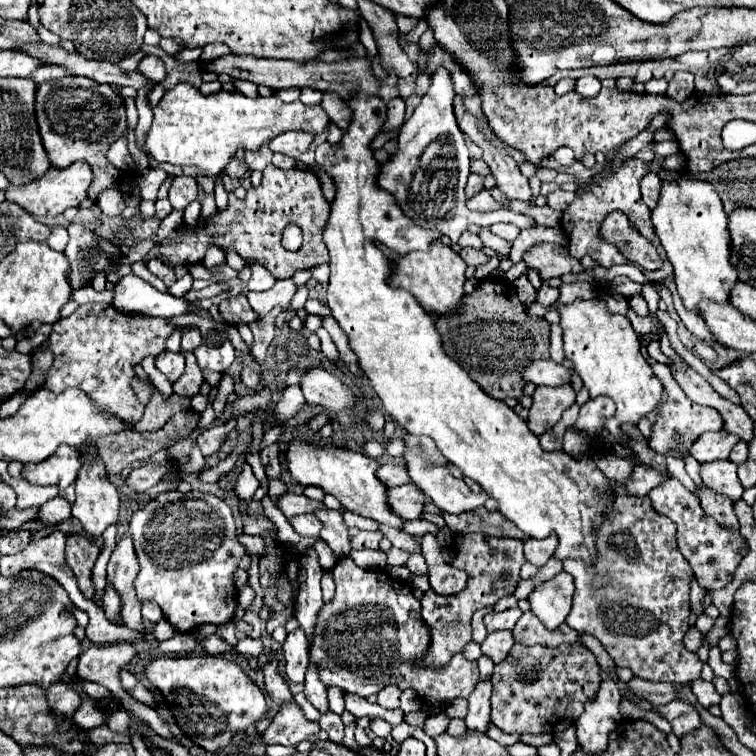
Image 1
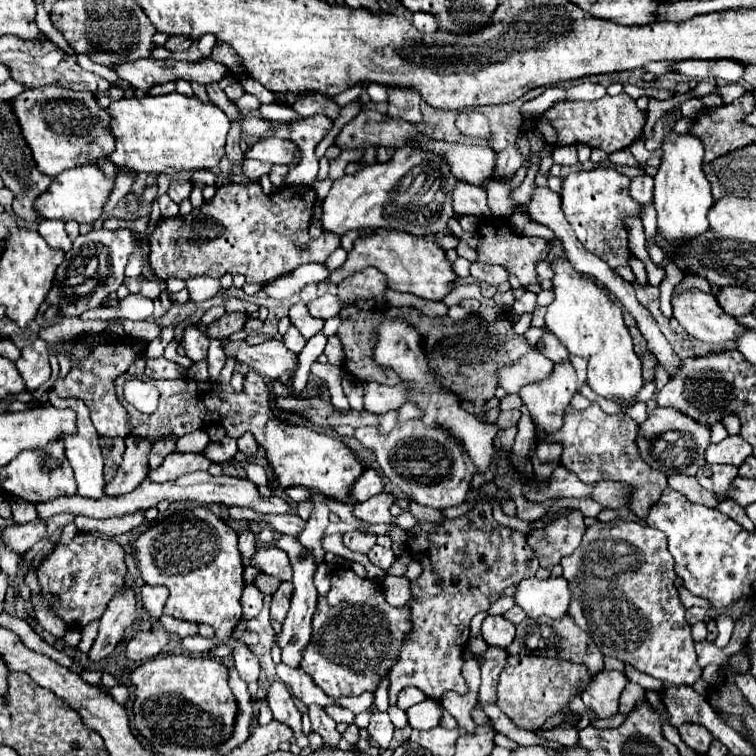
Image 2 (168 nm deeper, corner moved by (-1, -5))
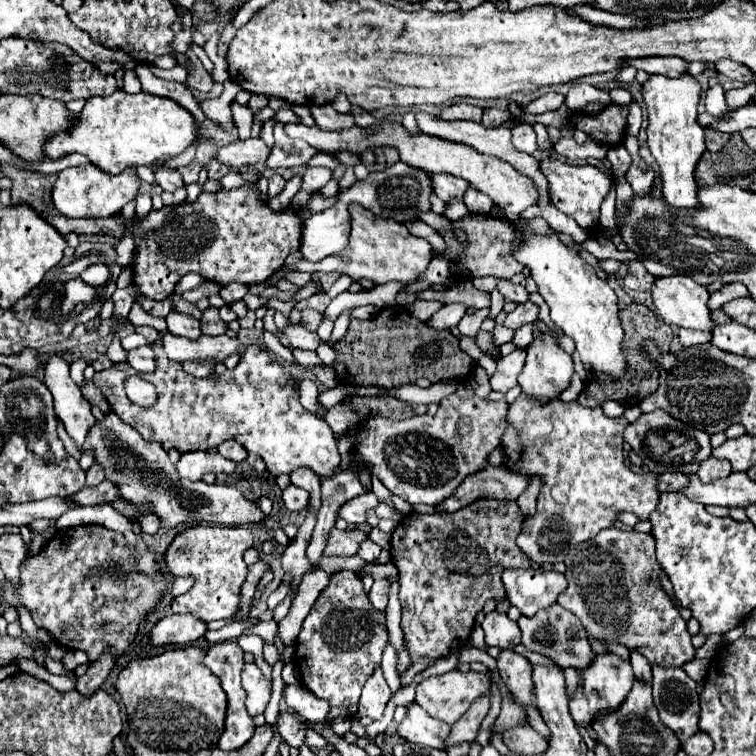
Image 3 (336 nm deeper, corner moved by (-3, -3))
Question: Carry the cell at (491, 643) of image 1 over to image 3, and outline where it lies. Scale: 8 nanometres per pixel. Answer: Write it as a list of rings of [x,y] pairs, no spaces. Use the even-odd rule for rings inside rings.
[[[483,695],[483,697],[475,699],[471,703],[471,707],[467,709],[467,713],[455,725],[451,725],[451,735],[447,739],[447,745],[455,745],[461,741],[471,743],[477,737],[477,731],[481,727],[483,717],[489,711],[489,707],[491,707],[491,695]]]

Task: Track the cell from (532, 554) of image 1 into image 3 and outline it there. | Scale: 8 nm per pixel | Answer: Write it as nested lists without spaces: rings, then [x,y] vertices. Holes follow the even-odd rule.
[[[519,395],[507,413],[507,433],[501,439],[505,449],[505,465],[525,475],[541,475],[543,487],[537,499],[537,513],[525,519],[517,537],[517,545],[531,557],[533,563],[559,563],[567,551],[577,543],[595,537],[601,529],[611,527],[619,511],[631,511],[641,521],[647,521],[659,503],[659,489],[655,487],[655,473],[635,473],[623,463],[623,429],[629,425],[625,417],[611,419],[601,407],[583,407],[577,401],[565,403],[551,399],[547,405],[539,405],[533,397]]]

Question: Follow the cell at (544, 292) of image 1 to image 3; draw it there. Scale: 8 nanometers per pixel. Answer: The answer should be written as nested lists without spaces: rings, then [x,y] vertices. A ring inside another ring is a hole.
[[[533,321],[533,323],[527,323],[527,325],[523,325],[521,329],[517,329],[517,331],[515,331],[515,337],[513,337],[513,343],[515,343],[517,347],[525,349],[525,347],[533,341],[533,331],[537,329],[537,323],[539,323],[539,321]]]

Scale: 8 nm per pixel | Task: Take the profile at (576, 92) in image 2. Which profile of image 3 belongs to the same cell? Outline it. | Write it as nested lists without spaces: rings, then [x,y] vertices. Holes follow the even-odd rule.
[[[579,83],[579,85],[573,85],[567,93],[567,99],[565,99],[565,105],[571,109],[571,111],[583,111],[587,105],[599,105],[599,107],[605,107],[611,103],[611,97],[609,97],[609,91],[605,89],[599,89],[599,87],[593,87],[593,85],[585,85],[585,83]]]

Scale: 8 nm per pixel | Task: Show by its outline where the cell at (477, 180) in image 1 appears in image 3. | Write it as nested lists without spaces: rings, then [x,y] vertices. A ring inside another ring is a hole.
[[[515,125],[513,127],[513,145],[519,151],[527,151],[529,155],[537,151],[537,141],[535,141],[535,131],[531,125]]]

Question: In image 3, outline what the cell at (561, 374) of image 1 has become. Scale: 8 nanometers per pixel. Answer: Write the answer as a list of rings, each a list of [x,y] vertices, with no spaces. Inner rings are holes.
[[[517,349],[497,361],[497,371],[491,377],[493,391],[507,393],[511,387],[517,385],[517,375],[521,373],[521,369],[525,365],[525,357],[527,357],[525,349]]]

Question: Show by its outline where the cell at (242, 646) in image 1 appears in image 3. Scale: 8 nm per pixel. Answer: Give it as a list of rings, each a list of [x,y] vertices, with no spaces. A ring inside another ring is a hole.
[[[373,673],[365,683],[365,701],[361,701],[361,715],[373,721],[379,721],[383,717],[389,697],[391,697],[391,691],[383,673]]]

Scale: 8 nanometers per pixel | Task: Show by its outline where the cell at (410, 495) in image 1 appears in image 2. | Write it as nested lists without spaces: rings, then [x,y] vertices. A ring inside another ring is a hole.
[[[379,493],[373,499],[367,499],[365,503],[357,503],[353,507],[353,517],[365,523],[391,523],[393,515],[389,513],[389,507],[393,505],[393,501],[393,495]]]

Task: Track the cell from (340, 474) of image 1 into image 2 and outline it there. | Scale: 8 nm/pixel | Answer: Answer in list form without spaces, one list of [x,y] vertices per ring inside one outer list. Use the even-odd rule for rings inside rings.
[[[255,371],[243,377],[243,389],[235,391],[231,385],[225,383],[199,383],[189,377],[181,377],[175,381],[155,381],[155,387],[161,393],[159,407],[153,415],[139,413],[135,407],[123,401],[123,383],[130,378],[125,373],[115,379],[117,397],[121,399],[123,407],[127,409],[127,423],[133,437],[139,439],[169,439],[169,437],[183,437],[197,429],[207,429],[209,425],[217,423],[223,425],[227,435],[239,439],[245,433],[253,433],[257,443],[265,449],[267,461],[273,467],[277,481],[283,487],[303,485],[307,489],[317,489],[329,499],[349,499],[349,487],[353,487],[357,475],[361,475],[363,465],[353,457],[349,447],[341,443],[339,437],[331,437],[325,433],[317,433],[313,429],[295,427],[283,423],[275,417],[271,407],[271,385]]]

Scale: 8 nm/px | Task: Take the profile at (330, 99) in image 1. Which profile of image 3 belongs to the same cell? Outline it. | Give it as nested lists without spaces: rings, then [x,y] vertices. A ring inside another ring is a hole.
[[[383,121],[383,123],[371,125],[371,127],[355,125],[355,127],[343,129],[343,131],[321,131],[317,127],[305,127],[301,123],[287,123],[285,133],[289,137],[307,141],[311,147],[315,147],[317,151],[323,151],[323,153],[351,151],[351,153],[361,155],[369,147],[383,147],[383,145],[395,147],[399,151],[401,161],[407,163],[407,165],[419,167],[419,169],[423,169],[427,173],[449,173],[449,175],[455,175],[455,177],[461,177],[461,179],[469,181],[477,191],[489,195],[493,199],[493,203],[495,203],[495,209],[499,209],[501,215],[511,223],[517,223],[521,219],[521,213],[529,205],[537,203],[535,183],[529,177],[521,175],[511,165],[507,165],[507,161],[499,161],[499,157],[475,153],[475,149],[471,149],[469,145],[443,141],[441,137],[431,137],[431,135],[425,135],[425,133],[411,135],[401,123]]]

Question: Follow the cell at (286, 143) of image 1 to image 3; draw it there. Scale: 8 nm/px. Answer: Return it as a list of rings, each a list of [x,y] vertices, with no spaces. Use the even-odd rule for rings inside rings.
[[[247,139],[219,149],[217,161],[231,167],[243,167],[243,165],[255,165],[267,161],[269,153],[271,149],[265,145],[263,139]]]

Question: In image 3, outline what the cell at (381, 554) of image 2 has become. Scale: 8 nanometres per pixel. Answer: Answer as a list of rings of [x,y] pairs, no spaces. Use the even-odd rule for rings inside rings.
[[[367,539],[367,541],[363,541],[363,545],[359,547],[359,557],[363,557],[365,561],[369,561],[369,563],[373,563],[377,557],[379,557],[379,553],[381,553],[381,547],[377,545],[377,543],[373,543],[371,539]]]

